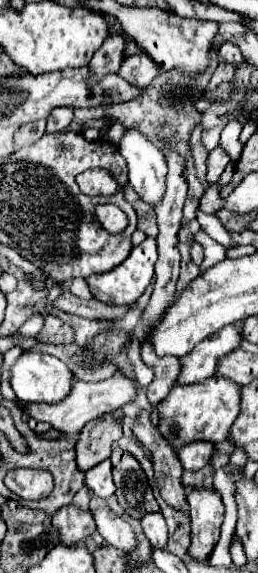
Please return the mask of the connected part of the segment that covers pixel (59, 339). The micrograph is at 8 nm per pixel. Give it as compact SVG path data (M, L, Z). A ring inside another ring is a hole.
M46 316L44 328L38 334L38 338L44 338L44 342L50 342L50 344L70 344L74 342L74 332L68 322L56 316Z

